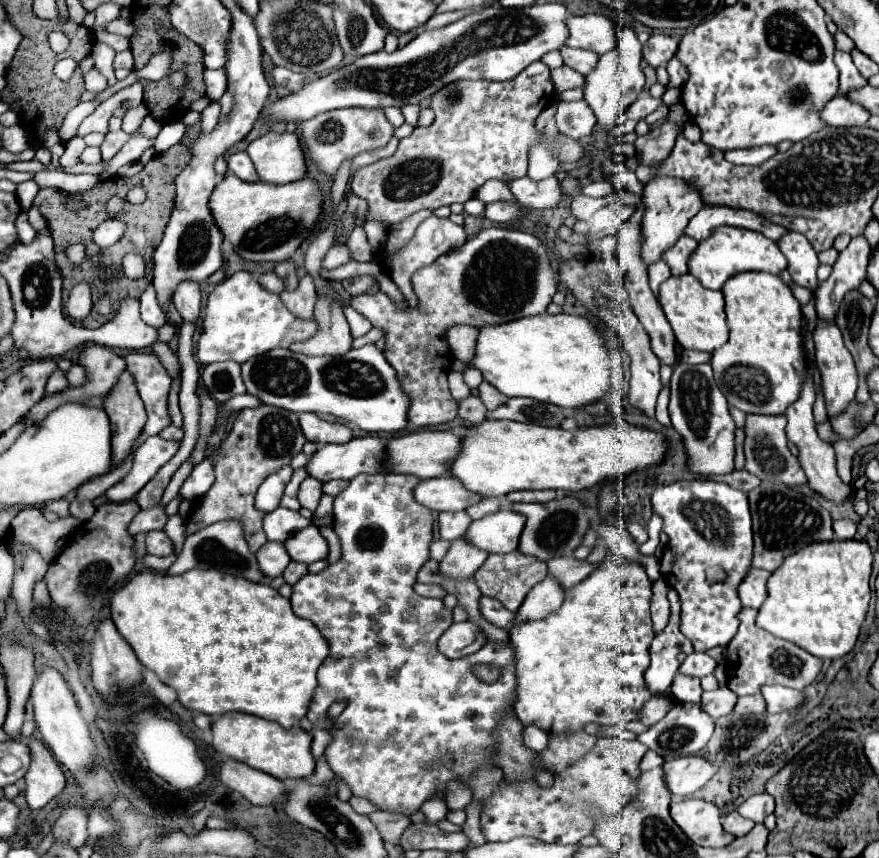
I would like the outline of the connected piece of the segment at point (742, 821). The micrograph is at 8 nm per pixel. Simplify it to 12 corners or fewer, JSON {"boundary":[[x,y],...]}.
{"boundary":[[736,810],[726,814],[726,832],[744,836],[754,822],[740,816]]}

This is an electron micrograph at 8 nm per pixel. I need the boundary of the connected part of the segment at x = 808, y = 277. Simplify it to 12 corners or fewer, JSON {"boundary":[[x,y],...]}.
{"boundary":[[802,234],[778,242],[792,280],[814,292],[820,260]]}

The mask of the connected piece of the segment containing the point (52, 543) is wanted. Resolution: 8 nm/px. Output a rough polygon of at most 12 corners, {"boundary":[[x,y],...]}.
{"boundary":[[24,508],[10,524],[10,540],[30,546],[50,564],[56,542],[80,522],[48,522]]}

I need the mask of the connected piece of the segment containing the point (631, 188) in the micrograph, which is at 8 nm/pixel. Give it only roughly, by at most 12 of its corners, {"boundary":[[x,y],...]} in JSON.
{"boundary":[[622,172],[612,178],[618,194],[634,192],[642,196],[642,182],[634,172]]}

